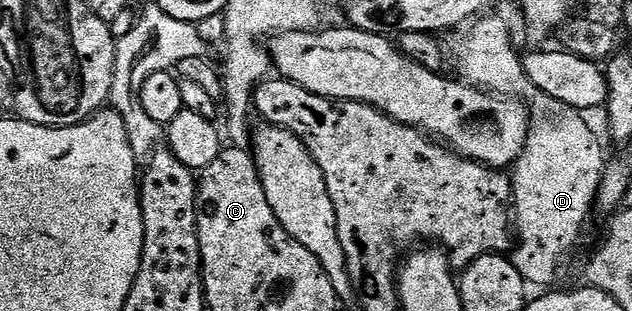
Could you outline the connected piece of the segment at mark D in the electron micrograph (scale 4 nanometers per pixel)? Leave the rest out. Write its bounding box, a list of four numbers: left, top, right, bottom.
[454,17,605,288]

